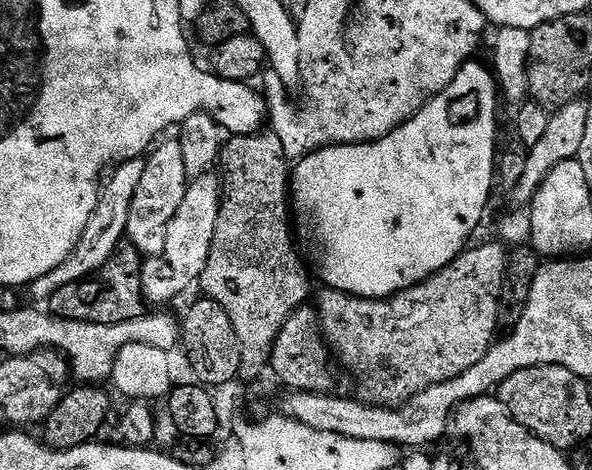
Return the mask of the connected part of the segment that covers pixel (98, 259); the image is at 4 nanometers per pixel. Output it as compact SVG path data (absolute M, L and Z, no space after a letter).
M139 158L126 160L109 173L104 187L98 193L96 210L92 218L88 218L88 226L84 226L84 234L80 234L80 242L74 248L74 253L56 270L30 283L28 292L32 299L49 302L52 294L60 290L60 286L68 286L72 282L84 280L106 265L108 258L112 258L112 254L123 243L128 226L128 210L132 210L132 198L136 198L136 186L140 186L140 178L143 177L145 169L145 159Z

